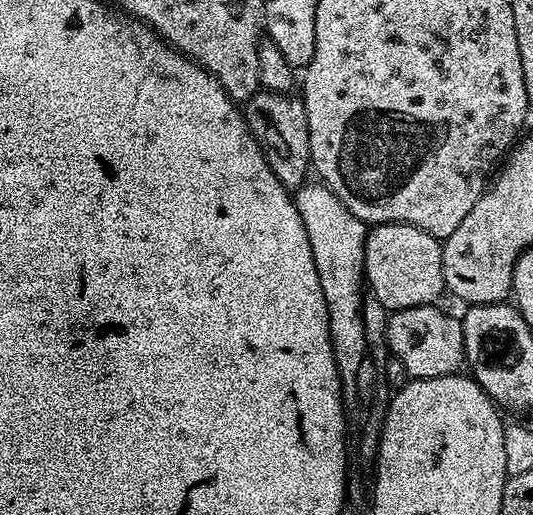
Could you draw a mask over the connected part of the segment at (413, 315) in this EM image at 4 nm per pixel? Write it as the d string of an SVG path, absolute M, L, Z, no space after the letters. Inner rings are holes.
M433 304L397 310L388 319L387 344L391 357L406 364L409 379L446 376L457 373L465 365L460 318L438 307Z

